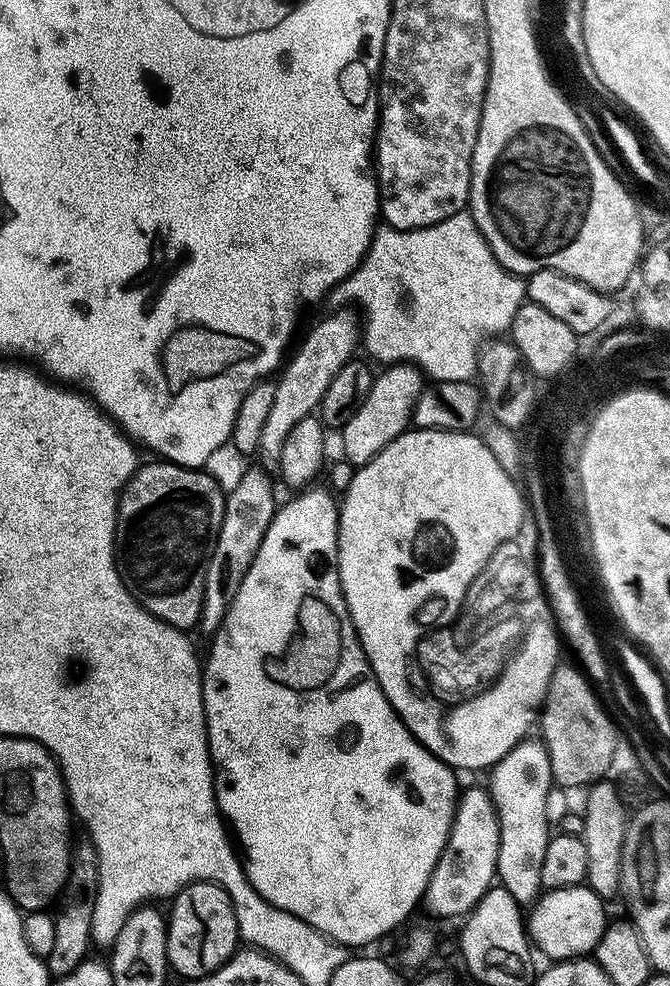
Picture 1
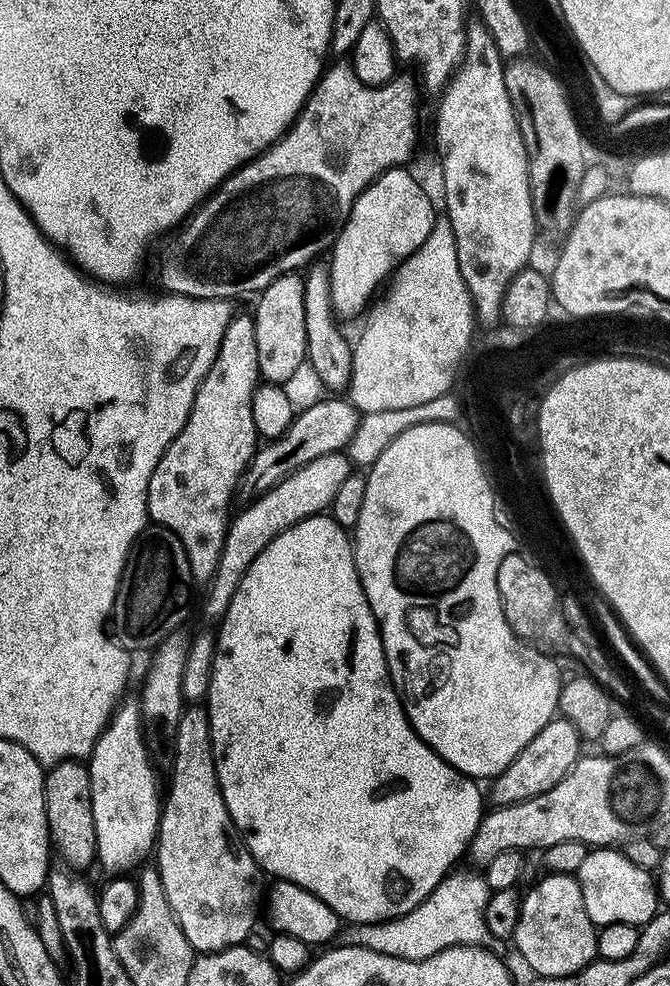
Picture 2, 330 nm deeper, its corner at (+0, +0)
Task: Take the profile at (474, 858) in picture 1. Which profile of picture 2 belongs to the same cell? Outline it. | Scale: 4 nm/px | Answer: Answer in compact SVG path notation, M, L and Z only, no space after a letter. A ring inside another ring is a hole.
M553 718L552 721L512 759L510 766L506 766L506 770L491 781L493 800L491 800L491 803L496 806L502 804L517 804L523 800L534 798L546 790L550 790L572 769L576 761L580 759L582 755L580 744L582 745L582 737L577 734L574 730L574 726L568 720Z

